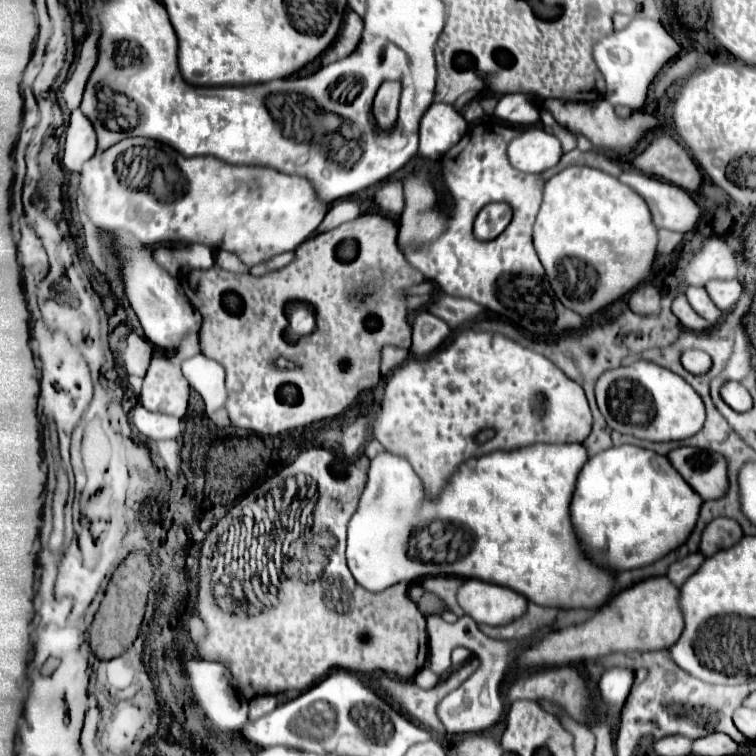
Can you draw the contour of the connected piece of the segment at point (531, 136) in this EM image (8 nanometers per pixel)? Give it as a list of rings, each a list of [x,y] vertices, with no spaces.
[[[531,126],[513,138],[513,142],[509,142],[507,154],[519,172],[539,174],[547,168],[553,168],[563,152],[559,140],[553,134],[539,126]]]

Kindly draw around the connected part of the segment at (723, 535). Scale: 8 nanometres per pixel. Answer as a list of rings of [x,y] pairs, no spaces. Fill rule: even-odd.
[[[715,518],[707,524],[701,536],[701,552],[709,558],[719,550],[725,550],[737,544],[743,538],[743,530],[733,518]]]

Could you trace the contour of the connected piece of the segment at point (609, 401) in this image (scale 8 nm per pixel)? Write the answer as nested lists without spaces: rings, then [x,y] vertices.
[[[639,360],[631,366],[607,370],[595,386],[597,406],[607,424],[649,442],[675,442],[691,438],[705,424],[705,404],[699,394],[677,374],[653,362]]]

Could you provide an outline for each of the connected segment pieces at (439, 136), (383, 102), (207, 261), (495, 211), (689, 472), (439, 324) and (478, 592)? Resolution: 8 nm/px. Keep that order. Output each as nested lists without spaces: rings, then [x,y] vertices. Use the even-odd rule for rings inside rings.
[[[433,102],[419,122],[419,154],[427,160],[439,160],[467,132],[469,124],[449,104]]]
[[[385,82],[375,96],[373,102],[373,114],[379,124],[379,128],[391,128],[397,120],[397,106],[399,106],[399,82]]]
[[[191,244],[185,248],[159,246],[153,250],[153,258],[173,278],[177,278],[177,274],[181,274],[183,270],[209,270],[215,264],[213,250],[199,244]]]
[[[493,202],[481,209],[473,224],[473,234],[479,240],[497,238],[511,222],[512,209],[505,202]]]
[[[683,446],[673,450],[669,460],[705,502],[725,496],[725,486],[729,486],[729,480],[727,462],[721,458],[721,454]]]
[[[421,310],[413,322],[413,346],[409,352],[413,356],[431,354],[445,342],[449,332],[451,328],[441,318],[433,316],[427,310]]]
[[[465,580],[457,592],[459,606],[477,624],[509,624],[527,610],[527,598],[497,584],[483,580]]]

